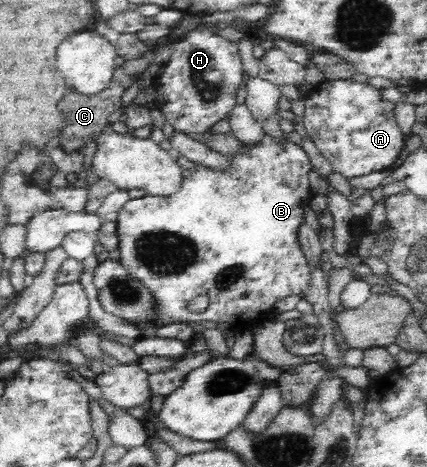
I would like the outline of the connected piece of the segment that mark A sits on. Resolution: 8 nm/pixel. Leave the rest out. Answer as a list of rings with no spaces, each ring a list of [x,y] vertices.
[[[353,79],[321,81],[318,85],[304,90],[305,114],[301,117],[308,136],[316,144],[319,152],[332,164],[332,170],[345,178],[367,176],[371,172],[385,170],[394,164],[404,148],[405,137],[395,121],[395,105],[381,97],[380,90],[371,85],[354,82]]]

